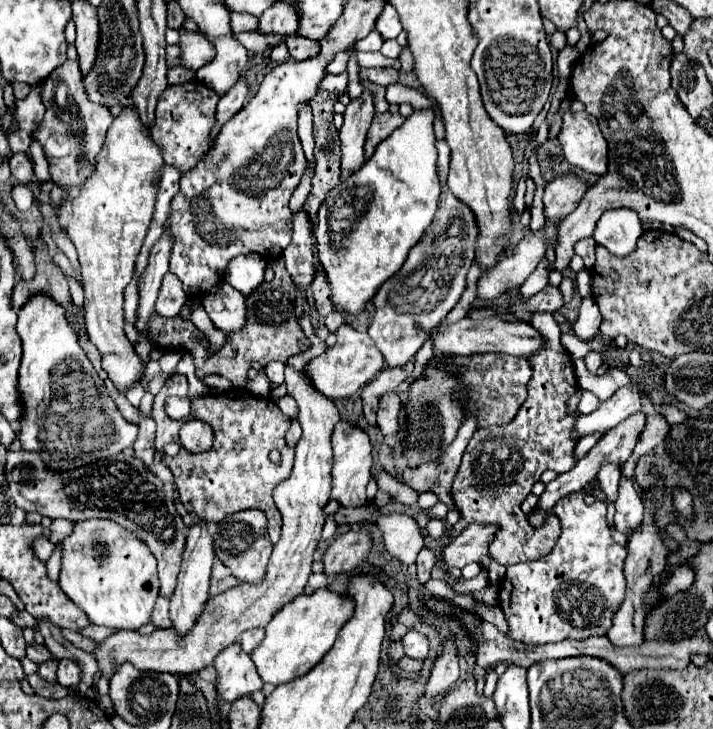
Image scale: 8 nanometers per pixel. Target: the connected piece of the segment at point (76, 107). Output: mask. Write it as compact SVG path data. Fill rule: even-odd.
M66 60L52 74L48 74L48 78L42 82L42 102L46 106L46 114L32 138L44 148L52 180L58 186L68 188L74 196L80 182L84 182L86 172L94 168L96 154L102 150L106 130L114 118L106 106L90 102L76 60Z

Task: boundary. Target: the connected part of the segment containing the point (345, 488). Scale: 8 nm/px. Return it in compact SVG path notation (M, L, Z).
M340 420L332 432L332 448L334 448L334 468L332 468L332 498L338 500L344 508L364 506L366 498L366 484L370 480L370 466L372 466L372 444L368 434L346 422Z

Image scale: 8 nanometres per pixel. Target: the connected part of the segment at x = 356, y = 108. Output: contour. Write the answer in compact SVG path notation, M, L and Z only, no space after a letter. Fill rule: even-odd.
M364 90L364 94L358 100L352 100L350 106L344 112L344 124L338 132L340 136L340 168L342 172L356 172L364 166L364 140L366 132L374 118L374 106L370 92Z

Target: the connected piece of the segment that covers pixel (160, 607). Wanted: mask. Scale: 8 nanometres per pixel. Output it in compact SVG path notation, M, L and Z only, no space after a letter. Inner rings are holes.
M158 598L156 600L156 606L152 610L152 616L150 616L150 622L156 626L156 628L170 628L170 616L168 616L168 600L166 598Z

